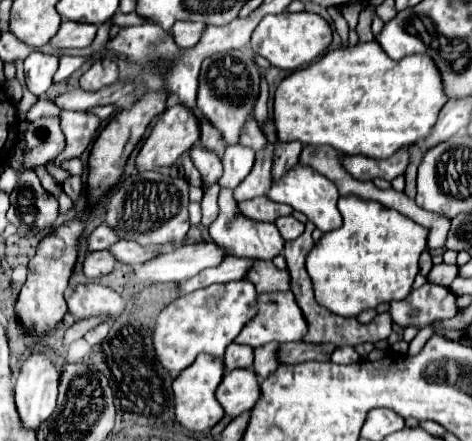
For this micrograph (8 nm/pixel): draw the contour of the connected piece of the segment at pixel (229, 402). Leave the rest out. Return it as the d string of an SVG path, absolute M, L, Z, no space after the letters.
M247 368L225 372L215 396L225 410L225 416L229 416L231 420L241 416L243 412L253 410L255 402L261 396L255 372Z

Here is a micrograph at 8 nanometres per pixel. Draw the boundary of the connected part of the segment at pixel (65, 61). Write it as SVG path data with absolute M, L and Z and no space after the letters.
M61 56L59 58L59 70L55 72L55 82L67 80L75 70L85 66L87 62L93 62L93 56Z

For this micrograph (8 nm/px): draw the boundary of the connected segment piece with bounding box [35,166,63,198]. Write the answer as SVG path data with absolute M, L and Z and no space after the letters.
M45 166L41 168L35 168L35 172L37 172L37 176L39 176L39 180L41 180L41 184L55 196L55 198L59 198L61 194L63 194L63 186L53 178L53 176L49 176L47 172L45 172Z

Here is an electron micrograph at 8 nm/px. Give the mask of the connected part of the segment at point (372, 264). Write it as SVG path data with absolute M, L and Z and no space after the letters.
M357 196L339 198L343 226L323 234L307 256L317 302L343 318L357 318L363 310L383 302L403 300L419 272L417 260L427 246L427 228L397 210Z

